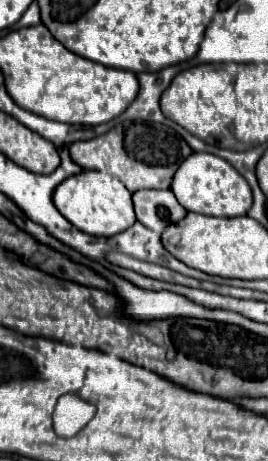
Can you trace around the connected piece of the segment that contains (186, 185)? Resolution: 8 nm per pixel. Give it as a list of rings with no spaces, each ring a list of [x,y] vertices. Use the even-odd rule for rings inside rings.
[[[192,153],[192,157],[188,157],[188,161],[184,161],[184,165],[176,171],[170,189],[188,211],[202,215],[236,217],[246,215],[252,207],[252,191],[248,181],[226,159],[212,153]]]

